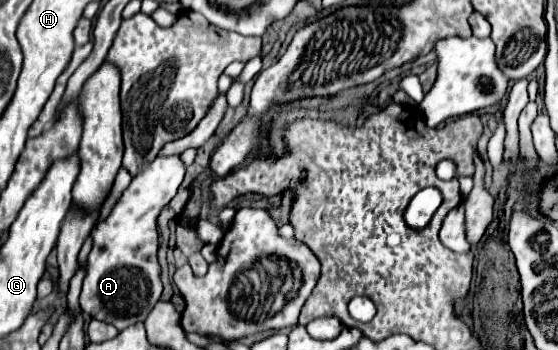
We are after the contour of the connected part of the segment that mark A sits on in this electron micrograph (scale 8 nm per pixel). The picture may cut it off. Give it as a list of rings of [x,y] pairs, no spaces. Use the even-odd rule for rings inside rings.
[[[179,157],[155,159],[153,163],[143,167],[141,173],[131,181],[131,185],[117,199],[105,221],[93,227],[93,249],[87,257],[87,273],[79,297],[79,305],[89,317],[107,321],[123,331],[125,327],[139,321],[139,305],[141,321],[157,305],[163,291],[161,267],[157,261],[157,217],[161,209],[175,197],[183,175],[185,167]]]

